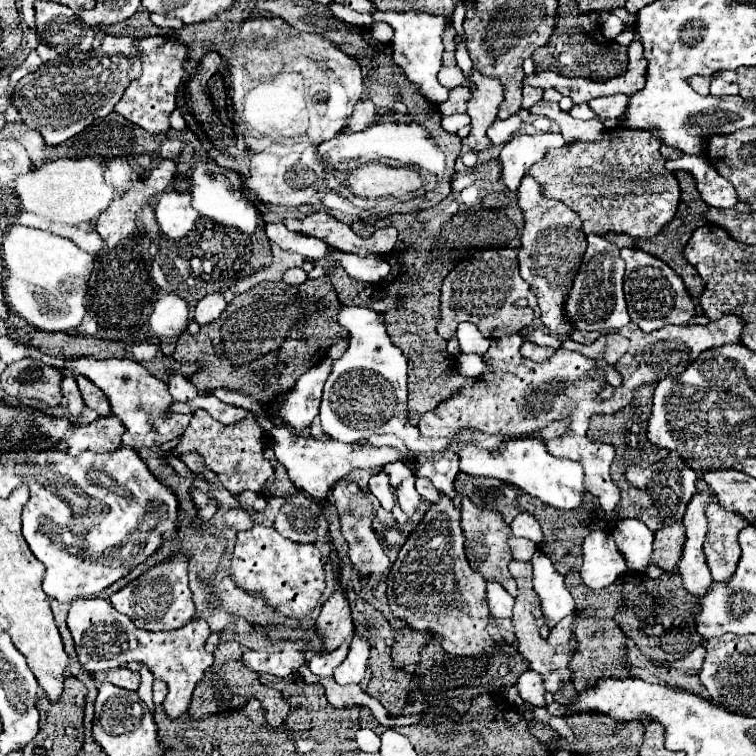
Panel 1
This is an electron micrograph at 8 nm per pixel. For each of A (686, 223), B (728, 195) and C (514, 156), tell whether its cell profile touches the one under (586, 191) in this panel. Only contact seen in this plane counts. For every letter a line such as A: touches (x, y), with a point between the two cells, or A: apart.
A: touches (672, 217)
B: touches (668, 169)
C: touches (543, 156)

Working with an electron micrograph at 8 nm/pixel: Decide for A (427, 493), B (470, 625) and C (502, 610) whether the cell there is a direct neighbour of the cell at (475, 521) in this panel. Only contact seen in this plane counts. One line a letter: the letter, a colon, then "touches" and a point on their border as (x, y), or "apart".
A: apart
B: touches (464, 549)
C: touches (503, 587)

